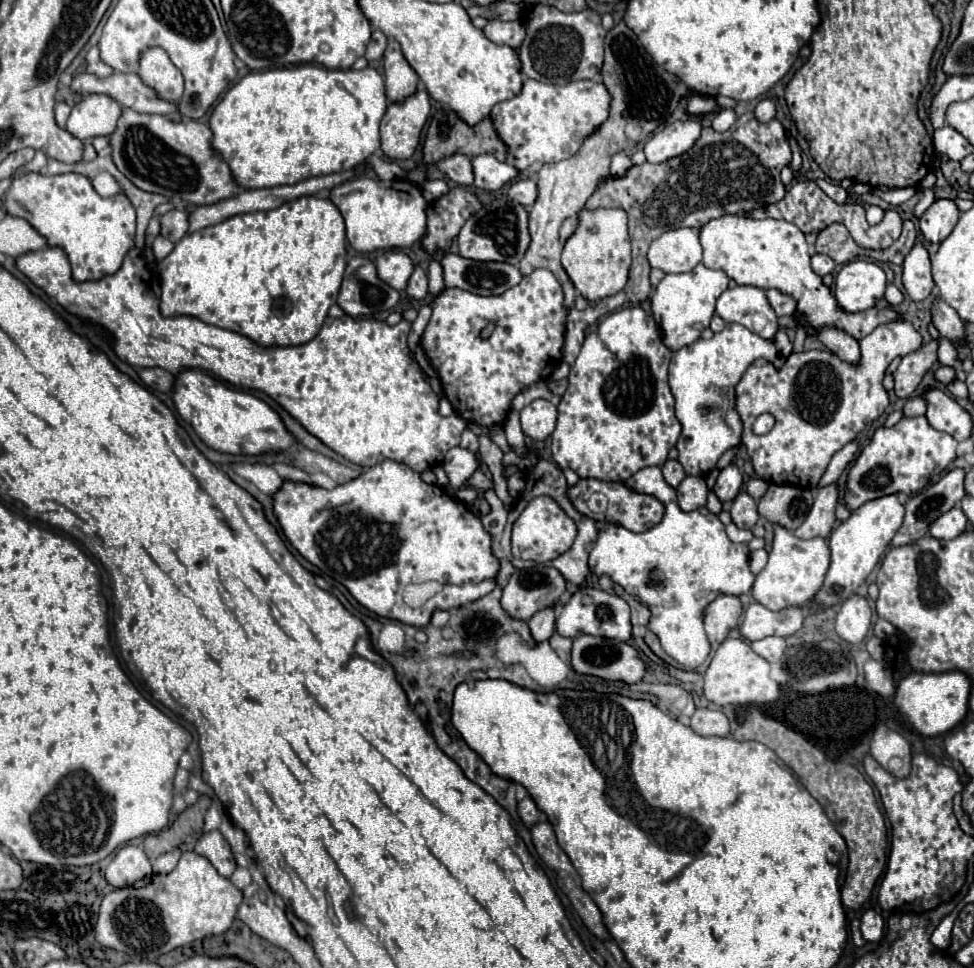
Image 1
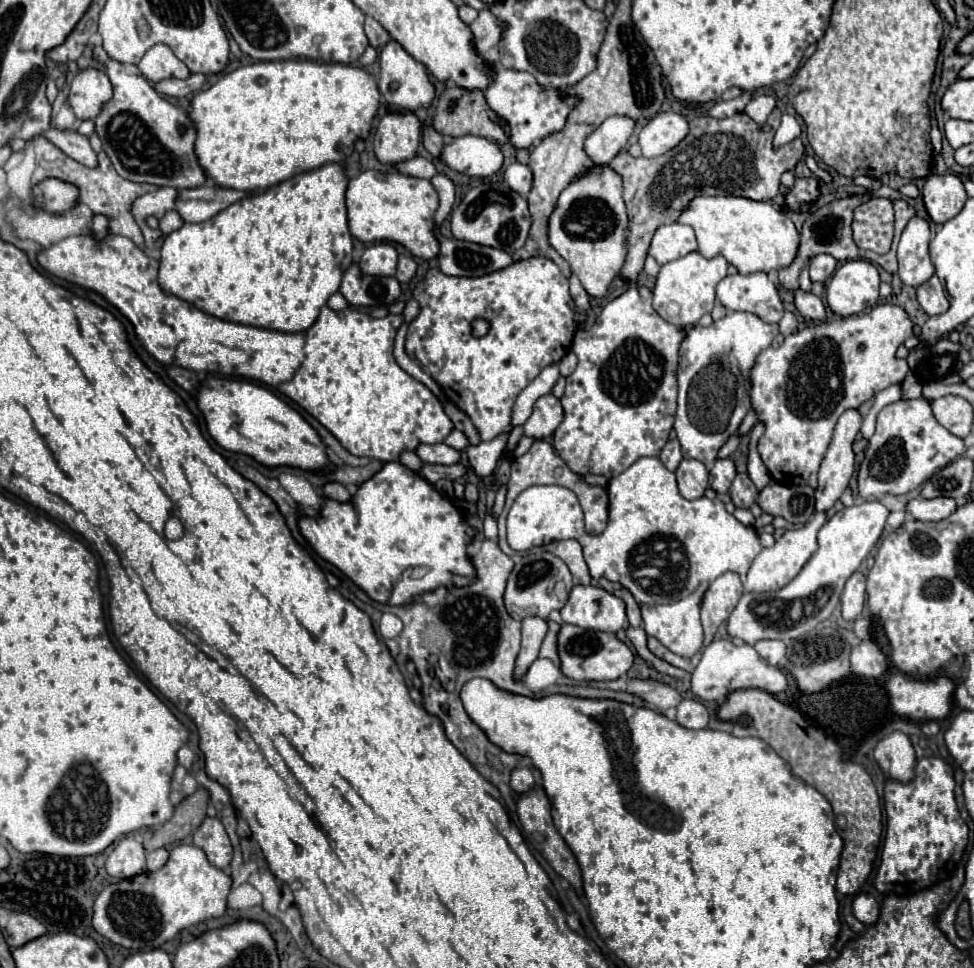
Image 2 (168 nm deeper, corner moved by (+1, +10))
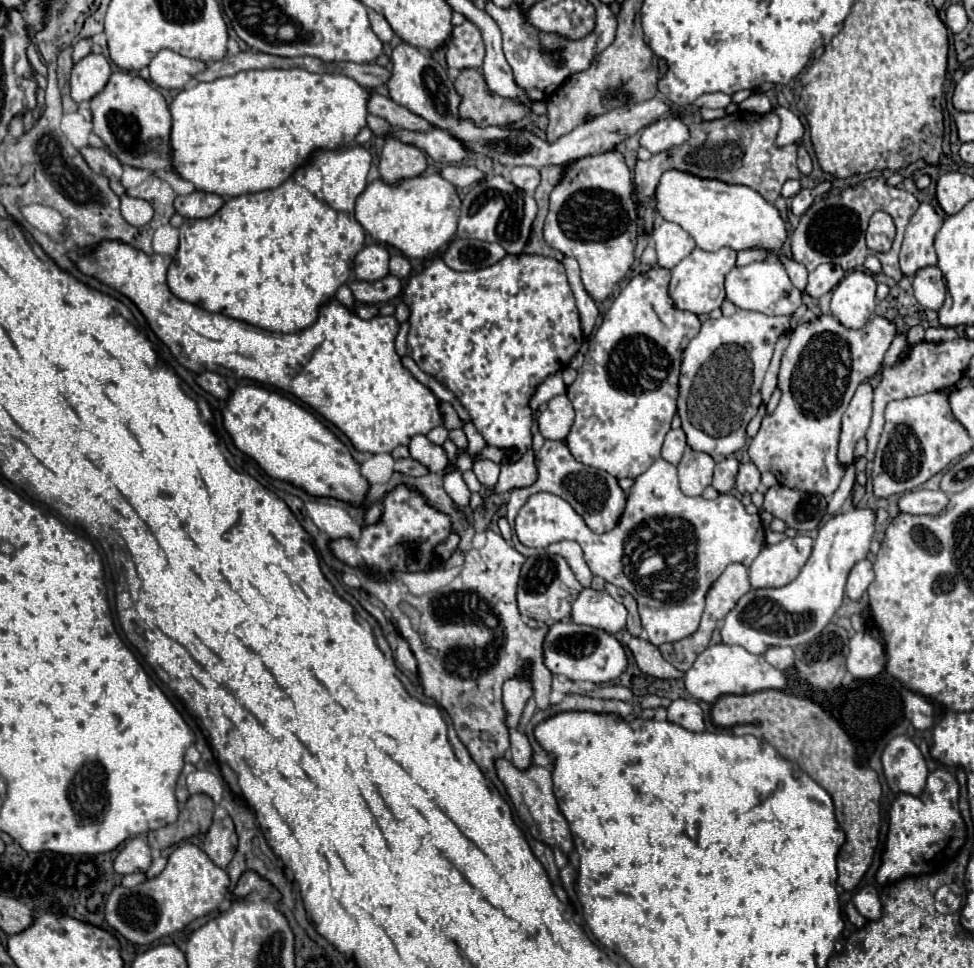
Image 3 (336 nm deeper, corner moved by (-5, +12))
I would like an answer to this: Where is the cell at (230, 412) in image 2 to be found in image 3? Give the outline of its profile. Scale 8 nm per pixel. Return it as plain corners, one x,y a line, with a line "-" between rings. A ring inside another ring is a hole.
240,384
232,388
226,400
222,422
236,448
254,458
268,476
300,486
312,496
332,496
352,504
364,500
368,480
360,474
350,450
314,414
282,394
254,384

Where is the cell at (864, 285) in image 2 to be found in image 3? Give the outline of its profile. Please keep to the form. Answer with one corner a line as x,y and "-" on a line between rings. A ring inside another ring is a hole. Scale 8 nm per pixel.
852,270
832,290
830,310
846,328
862,328
876,308
876,280
870,272

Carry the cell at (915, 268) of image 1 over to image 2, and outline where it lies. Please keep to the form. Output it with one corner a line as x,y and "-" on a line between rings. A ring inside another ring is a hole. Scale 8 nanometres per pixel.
914,216
898,244
898,276
906,286
920,286
934,274
934,264
928,254
930,226
924,218

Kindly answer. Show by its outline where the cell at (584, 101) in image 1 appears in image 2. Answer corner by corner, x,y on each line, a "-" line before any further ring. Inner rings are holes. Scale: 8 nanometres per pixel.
486,60
486,62
488,62
490,72
492,72
492,82
484,90
486,102
490,104
490,108
498,116
502,116
508,122
508,126
510,126
510,140
512,140
512,144
516,148
528,148
530,144
540,142
544,136
564,128
566,116
574,108
576,98
562,100
558,90
544,90
536,82
536,78
532,78
532,74
498,68
496,62
490,62
490,60

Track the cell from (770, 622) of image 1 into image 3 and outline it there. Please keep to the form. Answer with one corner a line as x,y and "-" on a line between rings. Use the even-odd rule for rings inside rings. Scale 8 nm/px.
852,508
830,518
814,540
812,554
796,580
782,588
762,588
744,594
722,624
722,642
764,654
770,646
798,646
816,638
842,606
850,570
868,556
876,532
876,510

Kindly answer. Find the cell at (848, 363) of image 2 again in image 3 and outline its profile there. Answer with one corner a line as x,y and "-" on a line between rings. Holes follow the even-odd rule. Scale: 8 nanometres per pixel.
818,316
812,322
800,324
790,338
788,348
784,350
780,372
778,372
778,390
782,392
780,402
772,416
764,416
760,432
750,440
748,454
760,472
770,470
782,486
818,492
830,496
844,476
844,468
836,460
836,446
840,436
840,418
848,408
856,388
862,382
878,376
884,368
884,354
890,348
892,340
898,336
898,328
884,316
874,316
862,328
850,330
842,326
834,316

